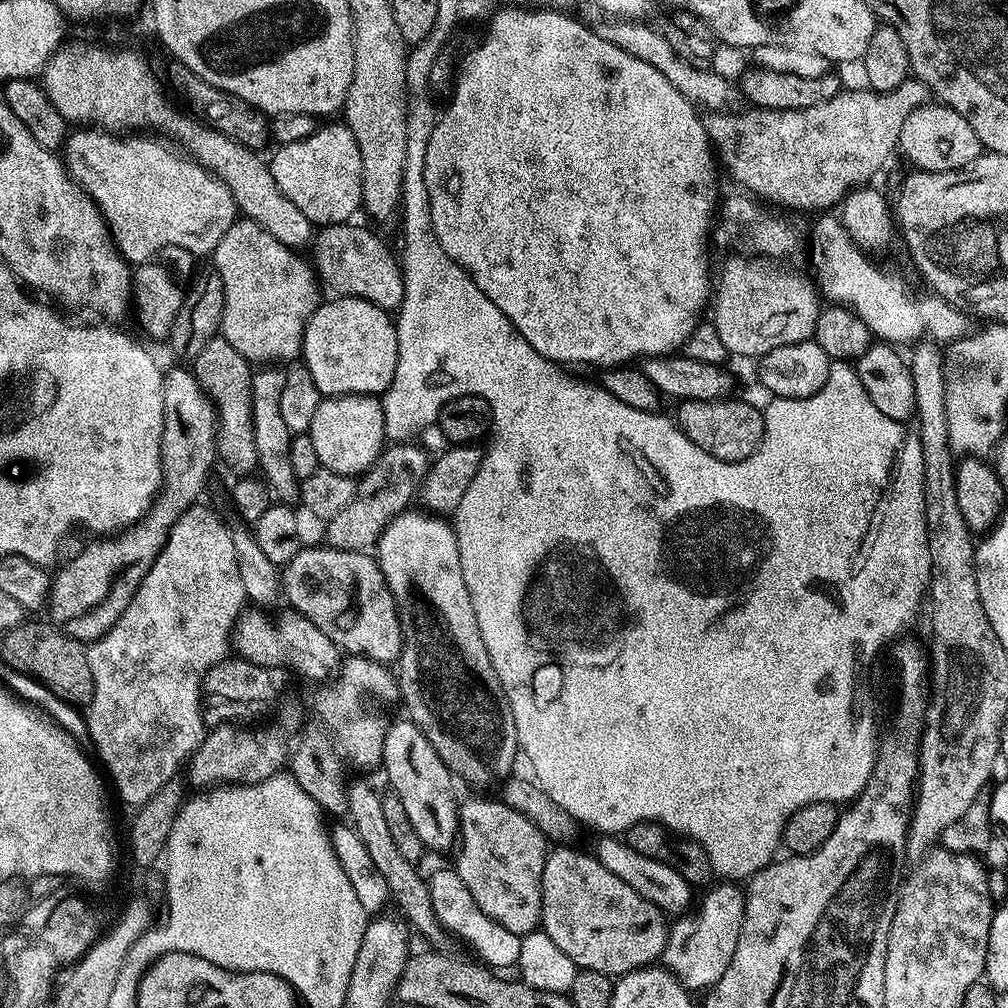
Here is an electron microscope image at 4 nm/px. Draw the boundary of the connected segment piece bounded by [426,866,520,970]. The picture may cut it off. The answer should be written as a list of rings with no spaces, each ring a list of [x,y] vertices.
[[[448,866],[448,868],[438,869],[432,877],[430,875],[427,877],[426,883],[430,890],[430,902],[434,906],[440,923],[448,929],[449,933],[456,935],[457,932],[466,943],[480,948],[481,957],[479,956],[479,959],[487,967],[493,970],[504,970],[500,968],[508,968],[511,964],[512,967],[519,965],[520,937],[506,930],[506,926],[494,922],[481,910],[478,902],[474,902],[474,894],[466,890],[466,882],[462,882],[455,867]]]

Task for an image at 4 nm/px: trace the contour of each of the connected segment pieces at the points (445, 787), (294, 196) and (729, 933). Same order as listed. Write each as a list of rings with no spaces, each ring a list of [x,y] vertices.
[[[397,719],[388,728],[382,772],[388,775],[387,787],[402,798],[406,815],[414,830],[418,830],[418,838],[422,838],[425,849],[444,852],[451,844],[453,847],[458,840],[458,799],[452,789],[454,777],[411,720]]]
[[[337,122],[317,127],[302,142],[281,144],[270,159],[272,177],[278,182],[278,190],[306,214],[314,226],[346,224],[355,212],[362,208],[364,199],[364,171],[362,154],[354,134],[347,124]]]
[[[720,882],[712,893],[700,904],[700,909],[681,915],[677,924],[668,930],[668,941],[662,957],[667,968],[685,988],[707,990],[726,974],[726,966],[734,958],[734,946],[738,946],[738,934],[744,917],[744,892],[736,889],[732,882]]]

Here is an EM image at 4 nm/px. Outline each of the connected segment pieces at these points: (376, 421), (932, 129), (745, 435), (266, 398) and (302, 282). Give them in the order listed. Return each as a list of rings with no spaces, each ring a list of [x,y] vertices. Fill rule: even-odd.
[[[350,393],[325,397],[315,410],[308,435],[314,443],[321,467],[344,476],[366,471],[382,452],[386,437],[383,403],[372,394]]]
[[[925,102],[910,113],[902,122],[898,148],[901,153],[904,151],[911,167],[921,172],[957,172],[973,164],[982,152],[981,142],[970,122],[966,122],[966,118],[953,108],[939,102]]]
[[[732,399],[681,400],[675,405],[677,408],[674,413],[678,427],[684,431],[686,438],[690,438],[690,442],[694,442],[694,446],[728,464],[750,458],[750,454],[756,452],[764,437],[763,411],[744,400]]]
[[[264,366],[252,374],[252,425],[254,426],[254,446],[258,450],[259,475],[267,490],[279,503],[295,505],[300,498],[300,481],[290,466],[290,442],[294,433],[286,426],[282,418],[282,382],[283,371],[276,366]]]
[[[247,218],[233,222],[216,246],[214,270],[224,287],[220,332],[249,362],[292,362],[301,355],[304,327],[322,303],[322,288],[313,265],[300,254]]]

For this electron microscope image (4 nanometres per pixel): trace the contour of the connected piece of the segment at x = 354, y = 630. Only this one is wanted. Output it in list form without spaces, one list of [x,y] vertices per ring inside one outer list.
[[[329,546],[322,548],[301,547],[297,556],[283,565],[282,592],[288,596],[291,607],[305,616],[340,650],[348,654],[363,654],[369,660],[377,661],[385,666],[399,661],[402,647],[400,630],[400,614],[396,607],[396,599],[388,589],[386,578],[382,574],[379,563],[370,558],[367,551],[345,552]]]

